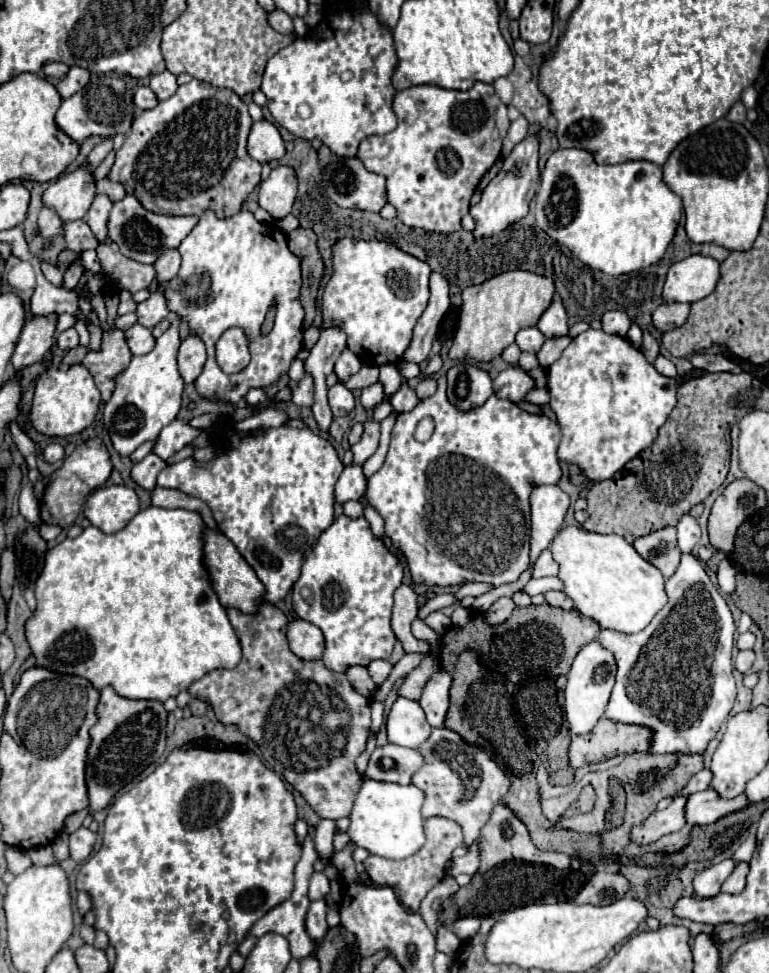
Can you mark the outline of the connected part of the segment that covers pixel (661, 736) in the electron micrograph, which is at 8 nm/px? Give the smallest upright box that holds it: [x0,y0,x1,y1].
[598,554,736,754]

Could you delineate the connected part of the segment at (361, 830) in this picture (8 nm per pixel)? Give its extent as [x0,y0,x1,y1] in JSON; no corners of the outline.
[348,780,426,860]

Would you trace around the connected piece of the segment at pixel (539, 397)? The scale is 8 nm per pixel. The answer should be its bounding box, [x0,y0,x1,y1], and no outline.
[524,388,550,406]

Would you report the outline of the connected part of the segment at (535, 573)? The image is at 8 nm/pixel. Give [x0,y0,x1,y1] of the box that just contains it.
[532,550,558,578]

